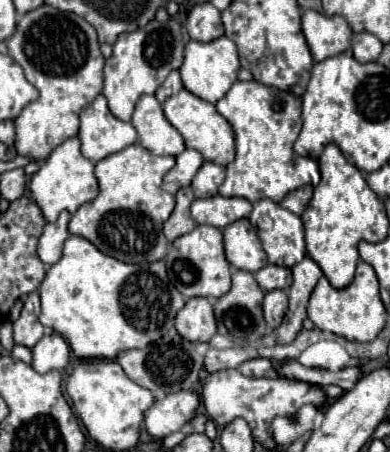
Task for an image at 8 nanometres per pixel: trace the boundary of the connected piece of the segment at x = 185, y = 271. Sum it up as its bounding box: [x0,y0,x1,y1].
[165,226,231,298]

